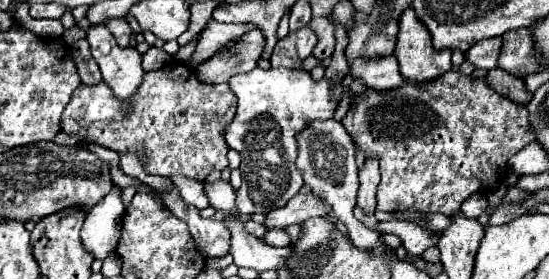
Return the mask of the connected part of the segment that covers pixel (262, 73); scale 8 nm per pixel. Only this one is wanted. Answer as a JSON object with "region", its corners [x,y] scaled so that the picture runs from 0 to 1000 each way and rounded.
{"region":[[[464,240],[454,262],[428,269],[417,290],[417,312],[432,341],[432,405],[410,477],[410,505],[421,534],[435,541],[435,556],[439,556],[435,613],[443,634],[443,663],[432,685],[432,749],[435,749],[435,763],[486,771],[497,749],[519,742],[526,728],[526,713],[552,670],[552,620],[537,591],[537,570],[541,570],[537,491],[545,484],[545,470],[552,470],[559,455],[559,441],[592,434],[592,427],[607,419],[607,405],[614,391],[614,369],[603,362],[607,297],[603,290],[596,297],[596,283],[585,283],[574,297],[559,254],[537,254],[537,247],[515,247],[515,240],[512,247]]]}

